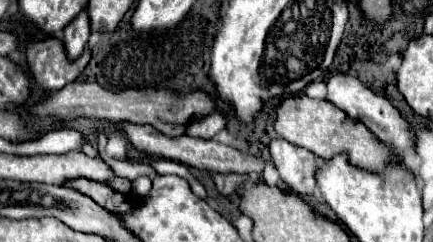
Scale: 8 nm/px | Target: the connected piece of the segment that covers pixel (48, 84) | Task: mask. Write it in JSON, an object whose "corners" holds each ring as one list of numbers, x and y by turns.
{"corners":[[50,37,38,43,28,45,26,49,26,63,30,75,44,91,56,91,72,83,86,63,90,61,90,51,86,49,84,55,76,61,68,61,64,53,64,43,58,37]]}

